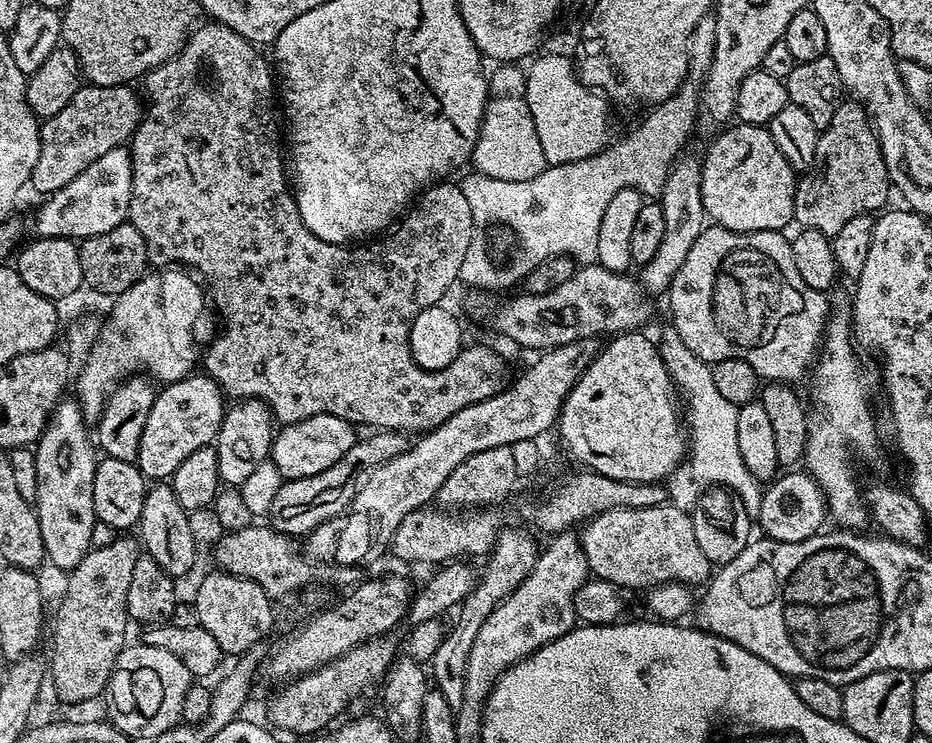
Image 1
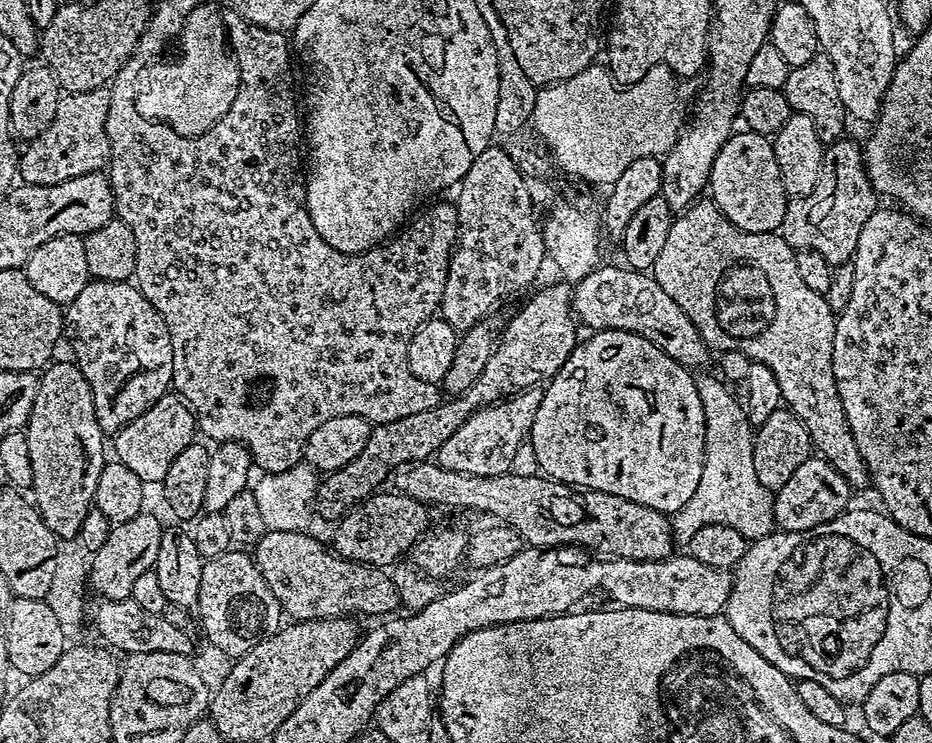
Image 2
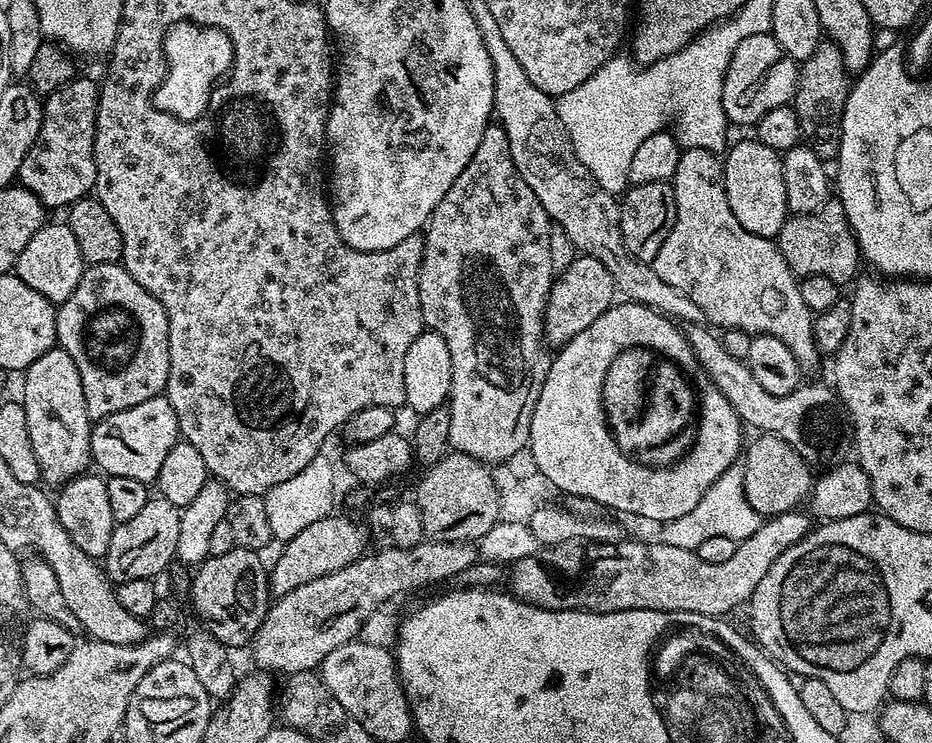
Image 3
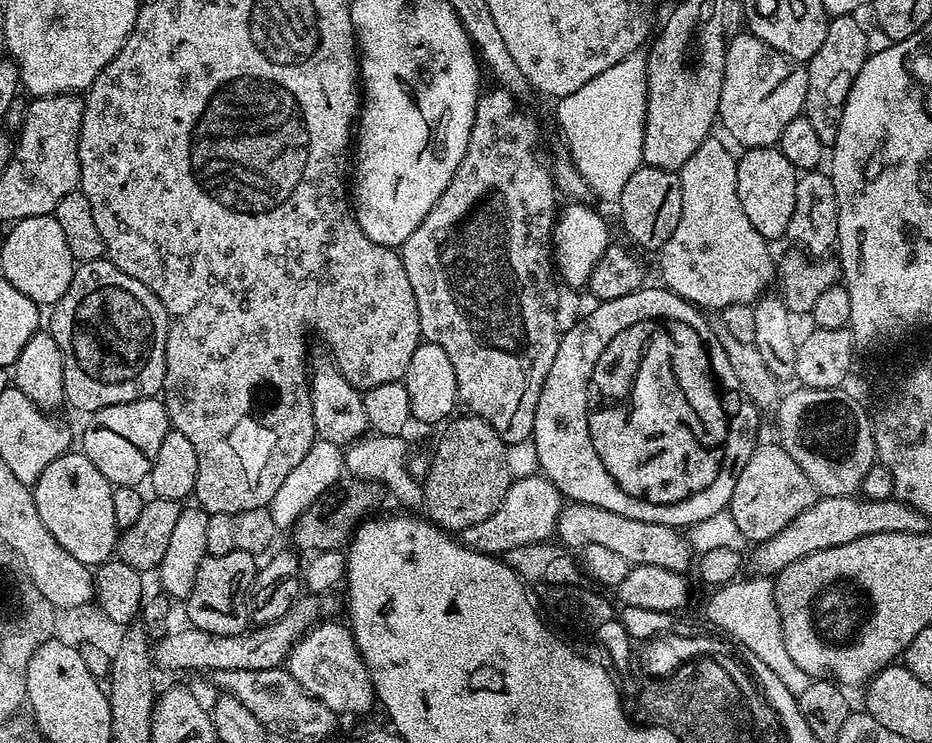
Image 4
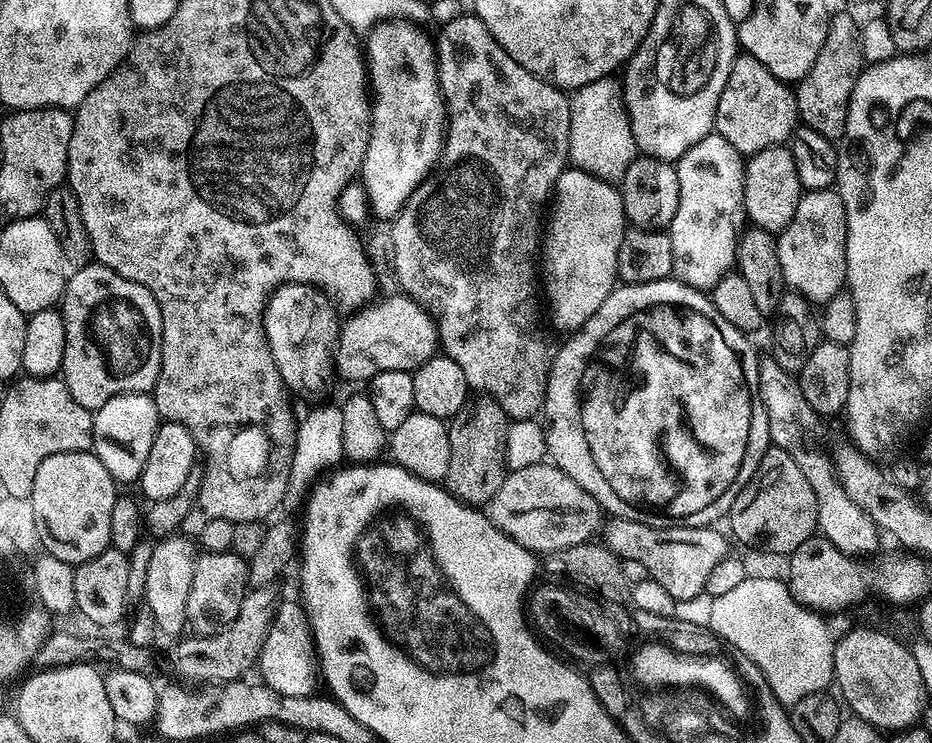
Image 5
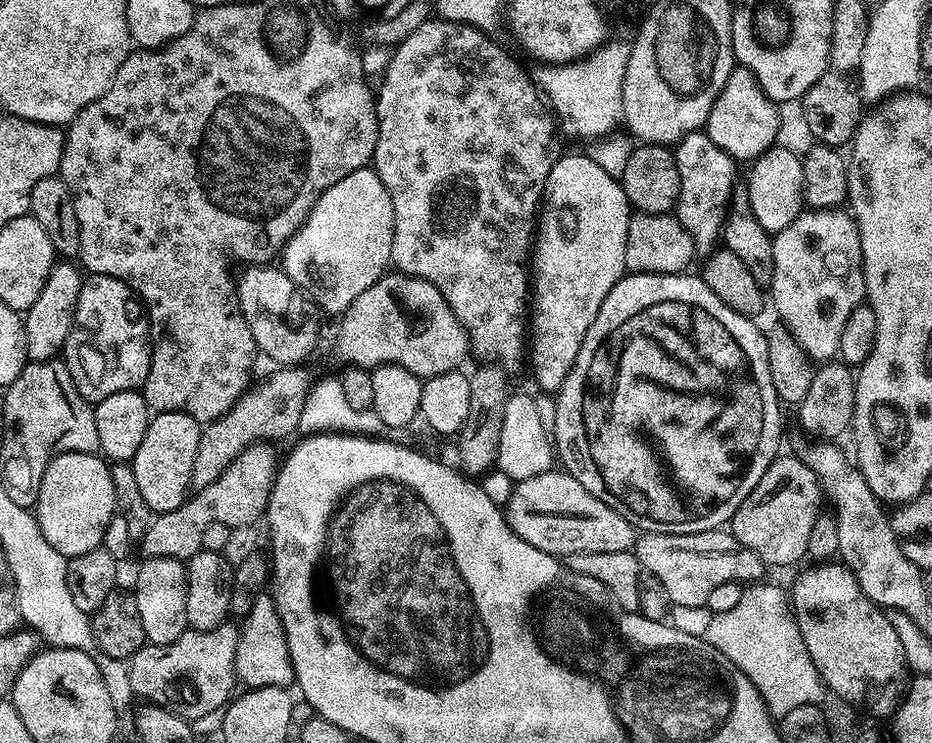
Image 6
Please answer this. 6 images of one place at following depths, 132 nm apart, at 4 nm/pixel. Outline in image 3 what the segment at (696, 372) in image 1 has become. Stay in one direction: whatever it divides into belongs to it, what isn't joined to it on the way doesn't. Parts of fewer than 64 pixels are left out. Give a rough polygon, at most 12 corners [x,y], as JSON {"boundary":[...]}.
{"boundary":[[744,467],[727,468],[689,514],[665,521],[663,544],[695,551],[752,537]]}

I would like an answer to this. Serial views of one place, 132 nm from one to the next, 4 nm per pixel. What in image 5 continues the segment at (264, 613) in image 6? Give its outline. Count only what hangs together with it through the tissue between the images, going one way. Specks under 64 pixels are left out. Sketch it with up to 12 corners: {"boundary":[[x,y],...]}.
{"boundary":[[303,603],[277,607],[258,661],[280,695],[317,691]]}

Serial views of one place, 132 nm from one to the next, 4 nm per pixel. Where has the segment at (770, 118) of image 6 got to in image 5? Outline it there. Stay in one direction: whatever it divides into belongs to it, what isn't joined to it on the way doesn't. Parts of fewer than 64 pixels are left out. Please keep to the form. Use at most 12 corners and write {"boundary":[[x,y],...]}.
{"boundary":[[737,55],[714,131],[751,154],[797,127],[796,93]]}

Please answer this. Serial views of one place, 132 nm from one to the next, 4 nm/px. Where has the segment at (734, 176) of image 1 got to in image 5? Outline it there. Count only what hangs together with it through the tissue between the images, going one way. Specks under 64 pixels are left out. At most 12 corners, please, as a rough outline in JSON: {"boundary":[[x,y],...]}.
{"boundary":[[791,147],[744,166],[744,214],[783,232],[801,195]]}

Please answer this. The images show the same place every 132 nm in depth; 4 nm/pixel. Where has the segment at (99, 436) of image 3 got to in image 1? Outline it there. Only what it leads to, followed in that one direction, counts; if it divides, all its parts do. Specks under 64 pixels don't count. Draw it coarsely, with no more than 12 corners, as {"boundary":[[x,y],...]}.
{"boundary":[[207,374],[163,385],[136,467],[167,481],[215,441],[226,397]]}

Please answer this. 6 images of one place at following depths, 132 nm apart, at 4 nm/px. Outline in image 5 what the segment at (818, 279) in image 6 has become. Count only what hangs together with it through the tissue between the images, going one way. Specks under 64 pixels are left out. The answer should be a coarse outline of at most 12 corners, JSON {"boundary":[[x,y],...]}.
{"boundary":[[801,195],[779,233],[793,293],[823,306],[845,287],[846,206]]}

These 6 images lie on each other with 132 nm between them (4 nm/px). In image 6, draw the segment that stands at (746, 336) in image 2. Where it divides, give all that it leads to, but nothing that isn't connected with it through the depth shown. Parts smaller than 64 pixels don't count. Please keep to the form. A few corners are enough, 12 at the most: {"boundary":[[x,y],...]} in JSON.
{"boundary":[[704,130],[674,151],[674,215],[697,253],[721,243],[737,161]]}

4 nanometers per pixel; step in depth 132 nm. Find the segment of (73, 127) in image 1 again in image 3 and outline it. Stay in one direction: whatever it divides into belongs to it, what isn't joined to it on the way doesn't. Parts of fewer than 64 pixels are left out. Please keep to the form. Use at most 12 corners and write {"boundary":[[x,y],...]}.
{"boundary":[[97,81],[43,97],[18,184],[45,209],[96,187]]}

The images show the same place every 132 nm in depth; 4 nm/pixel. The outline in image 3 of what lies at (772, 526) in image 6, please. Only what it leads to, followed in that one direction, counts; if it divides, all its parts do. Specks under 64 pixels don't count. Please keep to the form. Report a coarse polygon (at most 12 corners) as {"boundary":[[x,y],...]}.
{"boundary":[[760,434],[742,456],[747,502],[763,518],[799,509],[813,469]]}

